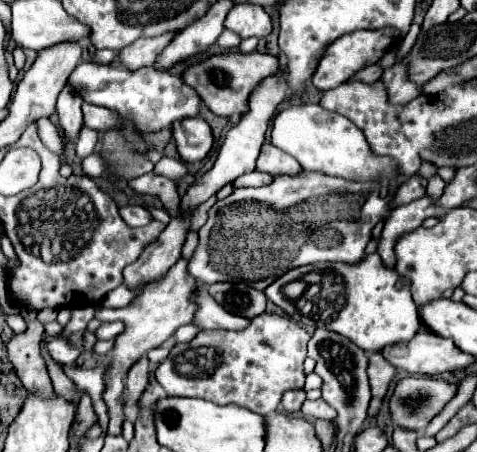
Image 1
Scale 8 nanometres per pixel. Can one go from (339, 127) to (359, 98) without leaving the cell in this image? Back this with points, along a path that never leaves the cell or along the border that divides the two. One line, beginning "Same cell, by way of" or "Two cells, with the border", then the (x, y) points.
Two cells, with the border (320, 103), (322, 108), (328, 109), (330, 112), (336, 112), (336, 114), (341, 114), (354, 122), (364, 133), (372, 152), (377, 157), (386, 156)

